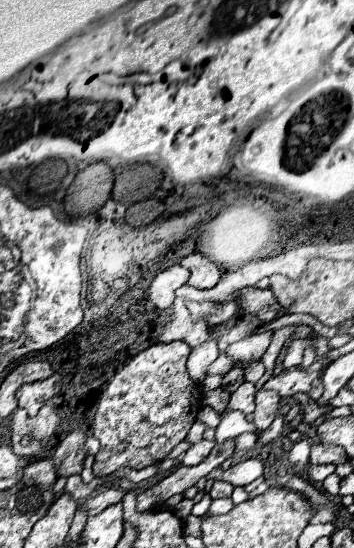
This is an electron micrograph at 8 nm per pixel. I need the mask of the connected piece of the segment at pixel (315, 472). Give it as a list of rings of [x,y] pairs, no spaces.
[[[312,464],[308,468],[308,478],[312,482],[324,482],[324,478],[330,476],[334,470],[336,470],[336,464],[320,464],[320,466],[318,464]]]

